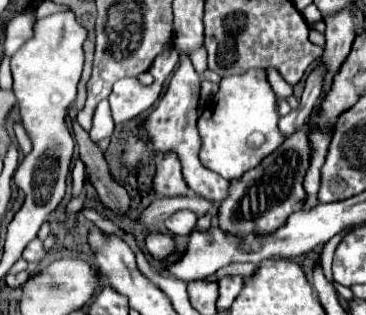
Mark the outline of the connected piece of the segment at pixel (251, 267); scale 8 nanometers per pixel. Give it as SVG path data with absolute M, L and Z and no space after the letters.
M233 264L233 266L229 266L229 268L223 268L221 272L217 272L215 276L211 276L213 280L219 280L221 276L225 276L225 274L241 274L241 276L253 276L253 272L257 270L257 266L255 264Z

